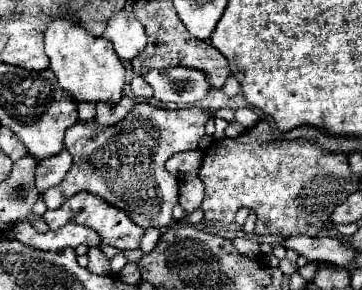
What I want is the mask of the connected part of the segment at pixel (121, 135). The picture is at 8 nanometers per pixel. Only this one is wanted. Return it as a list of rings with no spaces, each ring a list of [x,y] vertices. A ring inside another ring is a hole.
[[[139,101],[133,105],[131,115],[115,127],[103,127],[97,119],[77,121],[65,133],[65,149],[73,157],[73,165],[59,185],[41,193],[47,209],[57,209],[71,195],[89,191],[123,209],[141,227],[161,229],[171,225],[171,211],[179,199],[179,181],[165,169],[165,163],[171,155],[199,145],[211,115],[209,109],[199,107],[167,111]]]

